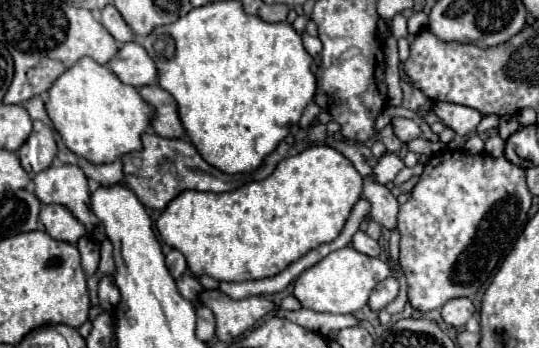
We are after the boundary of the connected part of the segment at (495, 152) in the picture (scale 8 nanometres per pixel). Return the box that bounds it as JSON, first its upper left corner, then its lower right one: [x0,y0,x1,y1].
[485,135,505,157]

